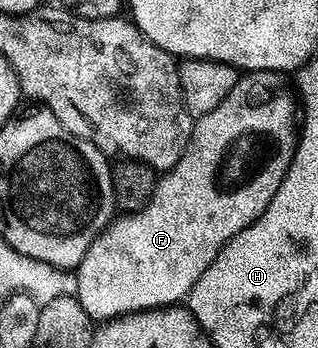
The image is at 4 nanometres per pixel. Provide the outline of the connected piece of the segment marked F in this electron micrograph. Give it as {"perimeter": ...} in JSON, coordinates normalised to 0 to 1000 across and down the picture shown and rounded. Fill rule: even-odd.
{"perimeter":[[[792,201],[764,210],[748,227],[742,253],[730,253],[730,264],[717,264],[717,276],[704,276],[704,287],[692,287],[692,299],[679,299],[679,310],[667,310],[667,322],[619,330],[591,425],[544,486],[519,491],[500,509],[472,583],[425,615],[387,612],[381,621],[362,624],[358,635],[324,664],[318,681],[289,701],[289,713],[270,727],[255,761],[239,770],[245,802],[239,853],[264,885],[264,897],[277,897],[277,908],[299,928],[330,931],[355,917],[384,914],[393,902],[437,902],[443,891],[506,891],[516,879],[569,871],[594,848],[616,805],[629,805],[629,793],[642,793],[642,770],[654,770],[654,759],[667,759],[667,747],[679,747],[692,713],[704,713],[704,701],[717,701],[717,690],[730,690],[730,678],[742,678],[742,667],[780,655],[780,644],[792,644],[824,618],[830,598],[843,598],[855,563],[868,563],[868,540],[881,540],[881,517],[893,517],[893,506],[906,494],[906,471],[925,454],[925,428],[937,422],[943,382],[940,365],[931,359],[931,270],[915,239],[912,247],[899,239],[899,224],[896,210],[871,201]]]}

